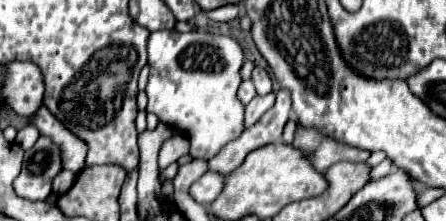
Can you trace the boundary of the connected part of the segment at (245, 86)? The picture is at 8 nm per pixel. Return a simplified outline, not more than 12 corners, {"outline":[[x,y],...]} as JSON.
{"outline":[[243,82],[239,86],[241,104],[249,104],[255,96],[253,82]]}

